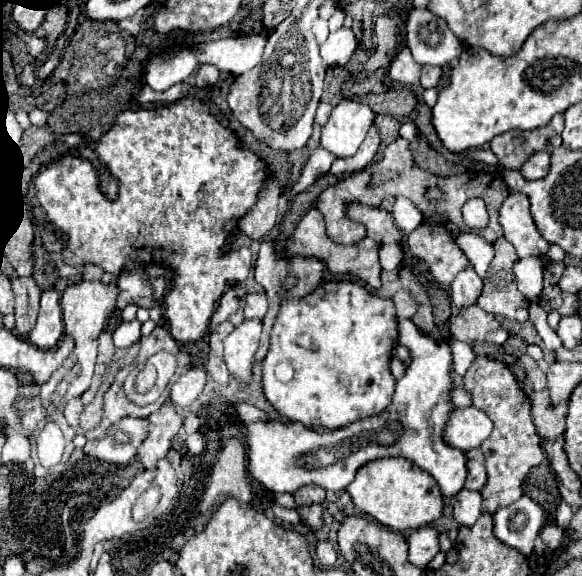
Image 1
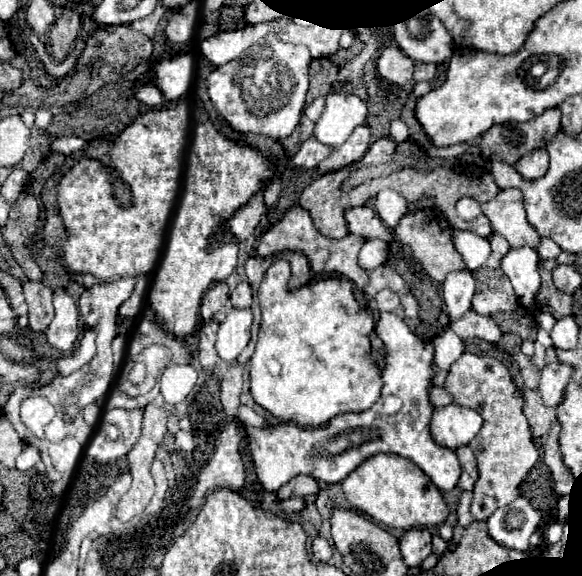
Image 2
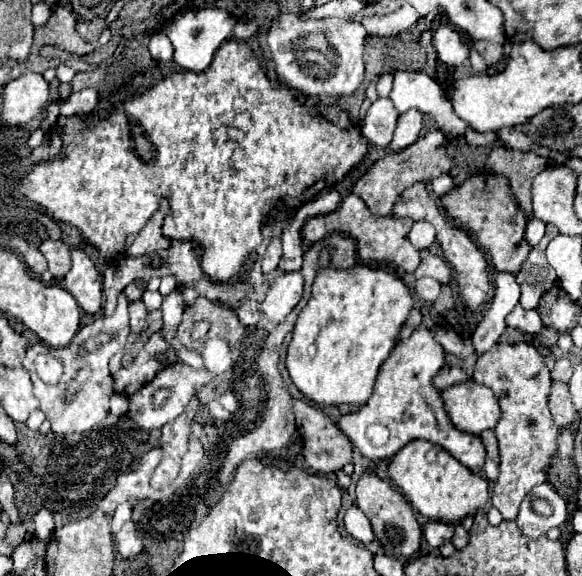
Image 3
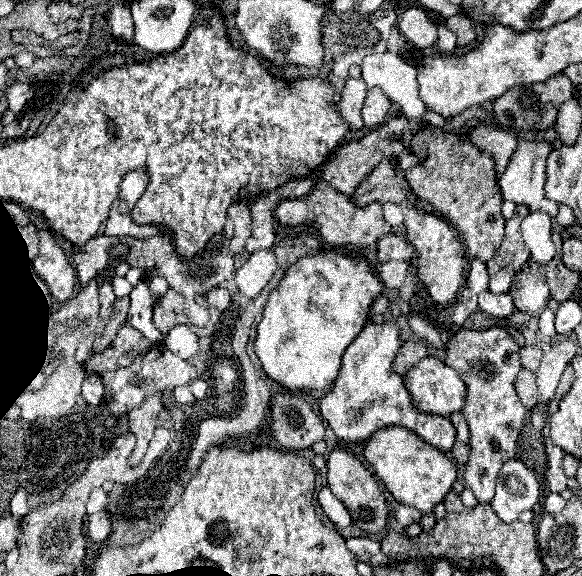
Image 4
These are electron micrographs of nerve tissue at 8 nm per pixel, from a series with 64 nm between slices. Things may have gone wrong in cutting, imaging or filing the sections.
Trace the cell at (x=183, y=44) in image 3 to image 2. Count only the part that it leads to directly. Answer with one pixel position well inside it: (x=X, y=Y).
(x=174, y=76)

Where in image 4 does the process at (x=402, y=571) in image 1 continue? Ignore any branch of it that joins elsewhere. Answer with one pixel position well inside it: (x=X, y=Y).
(x=350, y=480)

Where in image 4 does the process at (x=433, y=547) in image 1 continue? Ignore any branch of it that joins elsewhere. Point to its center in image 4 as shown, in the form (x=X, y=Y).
(x=406, y=515)

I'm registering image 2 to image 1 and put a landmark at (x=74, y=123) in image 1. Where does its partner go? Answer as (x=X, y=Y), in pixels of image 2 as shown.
(x=89, y=127)

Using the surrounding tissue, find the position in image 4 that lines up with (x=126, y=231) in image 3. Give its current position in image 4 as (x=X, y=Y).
(x=95, y=216)

